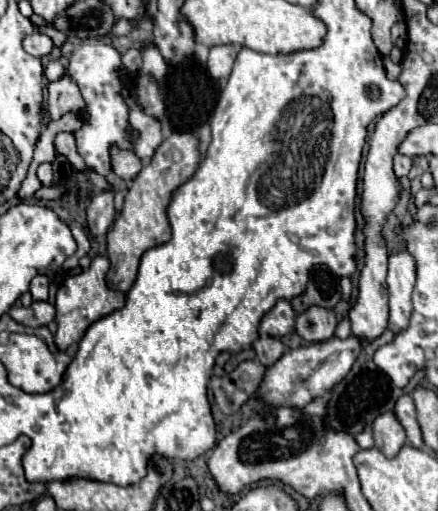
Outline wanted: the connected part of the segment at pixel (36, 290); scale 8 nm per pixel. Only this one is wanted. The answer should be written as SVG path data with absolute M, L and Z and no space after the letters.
M36 275L30 281L30 293L34 301L46 301L48 299L48 277L46 275Z

